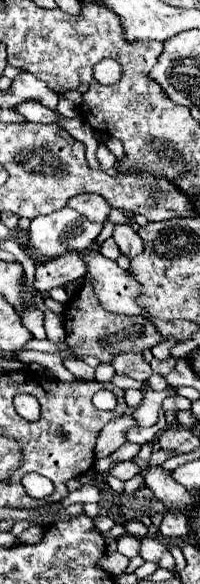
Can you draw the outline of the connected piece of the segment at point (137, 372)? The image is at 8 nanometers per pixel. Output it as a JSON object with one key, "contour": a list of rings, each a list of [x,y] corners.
{"contour":[[[121,353],[113,359],[111,365],[115,367],[117,375],[127,375],[139,381],[147,381],[151,375],[151,367],[143,361],[141,353]]]}

